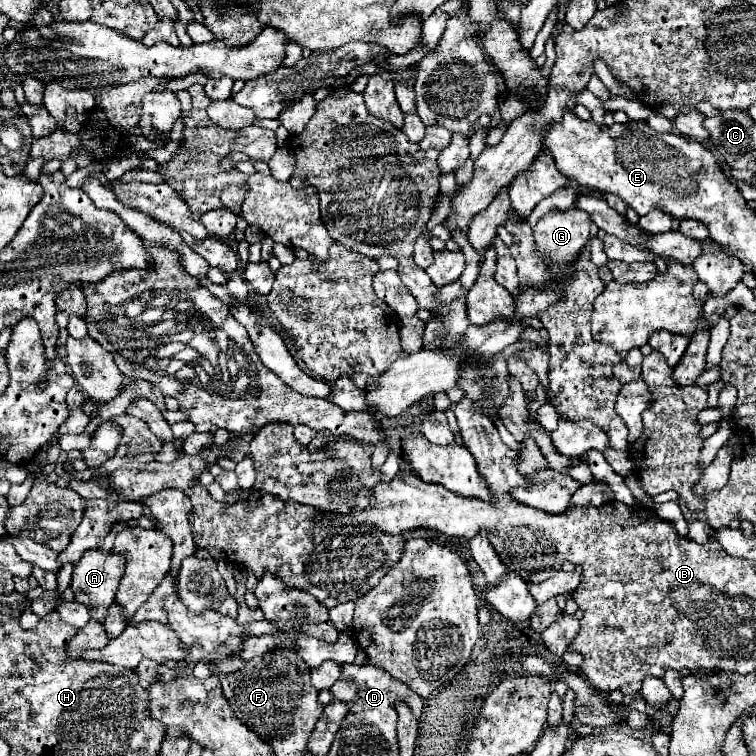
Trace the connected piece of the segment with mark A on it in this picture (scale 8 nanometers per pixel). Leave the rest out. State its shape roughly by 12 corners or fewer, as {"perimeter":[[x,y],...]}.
{"perimeter":[[85,550],[75,564],[75,600],[103,622],[127,558]]}

